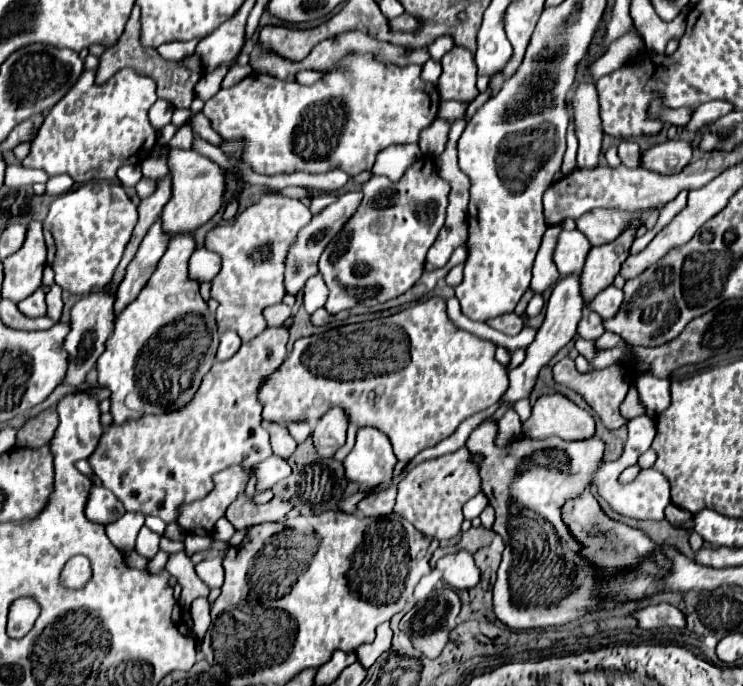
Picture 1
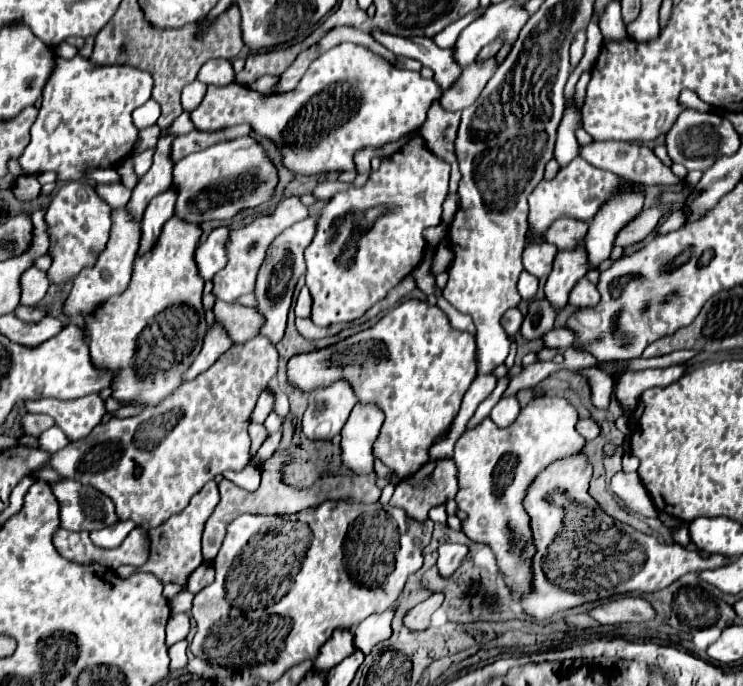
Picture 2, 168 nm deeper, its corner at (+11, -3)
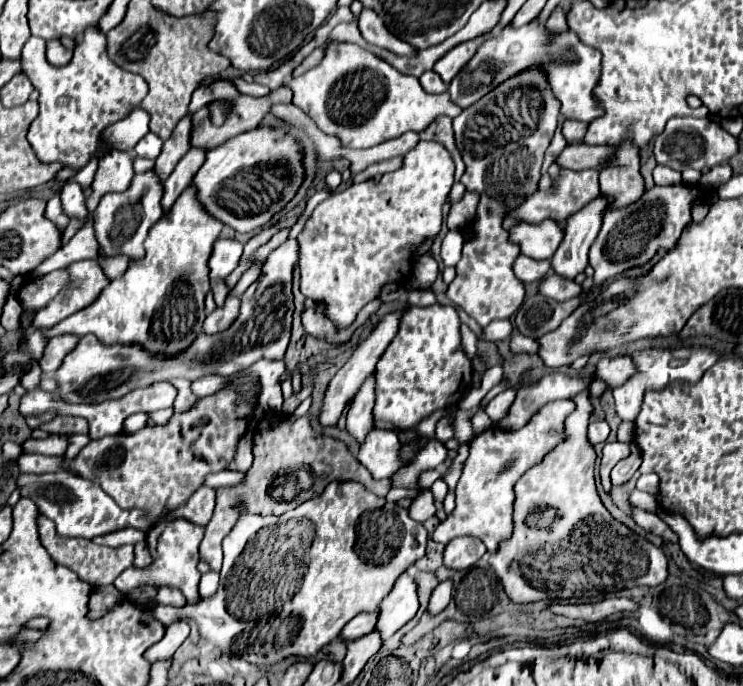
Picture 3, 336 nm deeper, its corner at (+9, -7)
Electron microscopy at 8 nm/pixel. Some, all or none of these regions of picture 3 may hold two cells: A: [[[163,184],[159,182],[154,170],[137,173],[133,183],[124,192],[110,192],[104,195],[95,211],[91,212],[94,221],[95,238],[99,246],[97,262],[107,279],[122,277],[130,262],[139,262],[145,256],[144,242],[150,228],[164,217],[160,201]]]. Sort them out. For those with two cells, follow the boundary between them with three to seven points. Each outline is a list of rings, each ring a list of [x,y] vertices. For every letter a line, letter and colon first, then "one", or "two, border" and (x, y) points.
A: two, border (100, 255), (112, 257), (120, 254), (130, 261)

